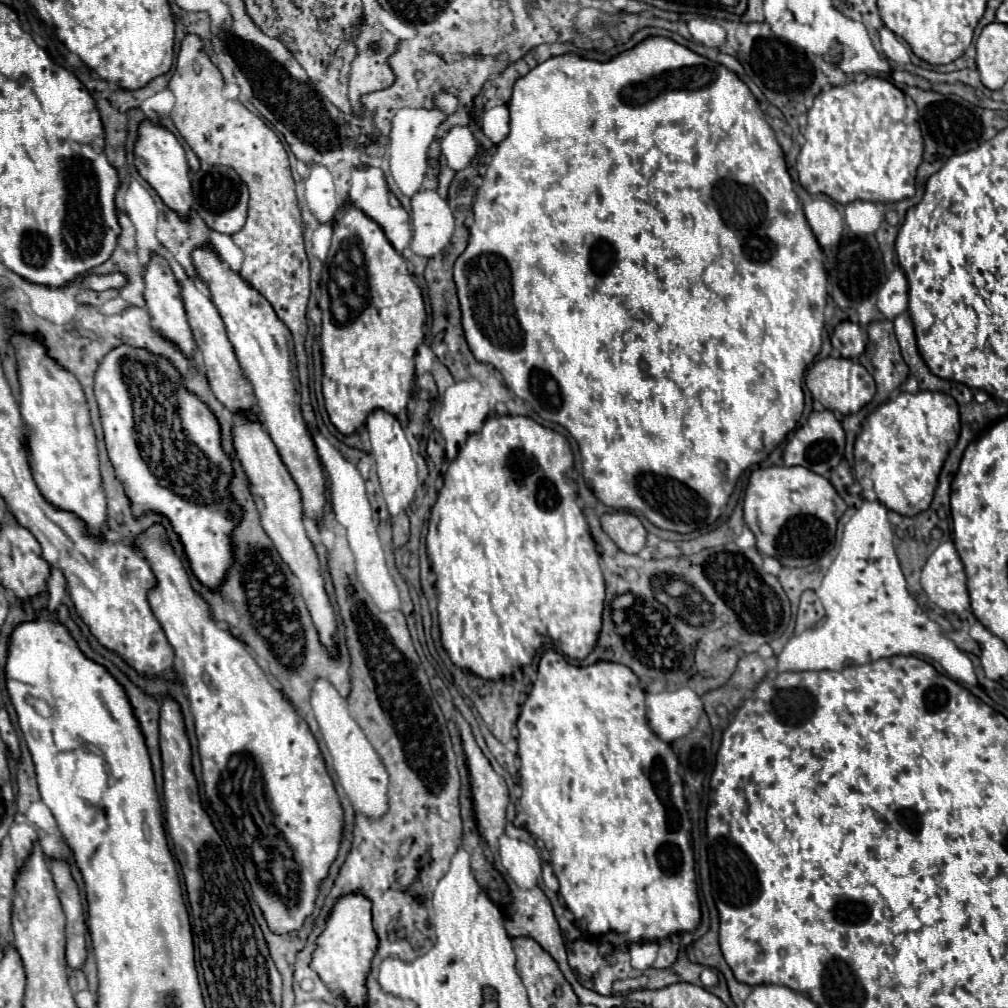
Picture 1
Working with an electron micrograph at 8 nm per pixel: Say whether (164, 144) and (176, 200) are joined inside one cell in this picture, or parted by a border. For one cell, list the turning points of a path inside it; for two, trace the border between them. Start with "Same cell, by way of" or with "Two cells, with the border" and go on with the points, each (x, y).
Same cell, by way of (180, 170)

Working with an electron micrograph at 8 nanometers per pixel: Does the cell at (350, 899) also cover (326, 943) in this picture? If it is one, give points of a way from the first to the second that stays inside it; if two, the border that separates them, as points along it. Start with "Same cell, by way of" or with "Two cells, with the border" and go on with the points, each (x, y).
Same cell, by way of (342, 924)

